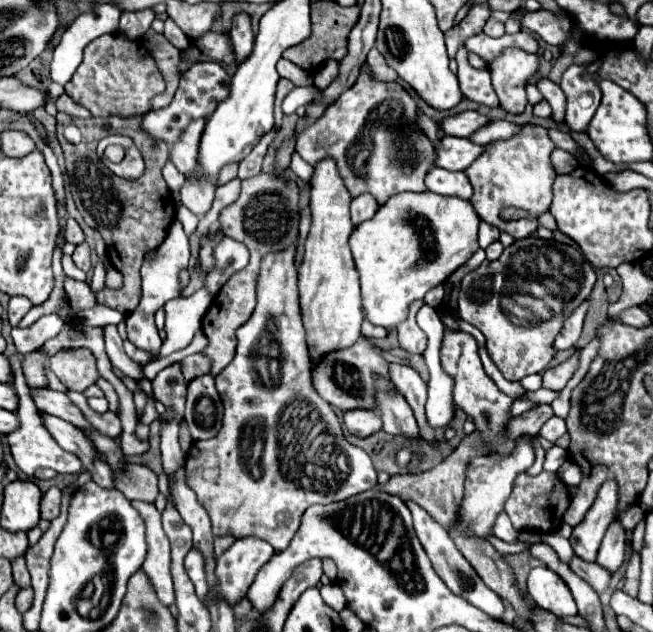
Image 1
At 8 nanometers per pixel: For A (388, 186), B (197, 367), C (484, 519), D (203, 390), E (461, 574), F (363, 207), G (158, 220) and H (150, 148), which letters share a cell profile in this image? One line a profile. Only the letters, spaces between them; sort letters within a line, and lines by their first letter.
A
B
C
D
E
F
G H

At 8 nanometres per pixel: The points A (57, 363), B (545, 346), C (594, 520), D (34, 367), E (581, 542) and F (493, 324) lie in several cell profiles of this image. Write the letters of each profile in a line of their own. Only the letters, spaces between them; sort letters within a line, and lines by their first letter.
A
B F
C E
D

